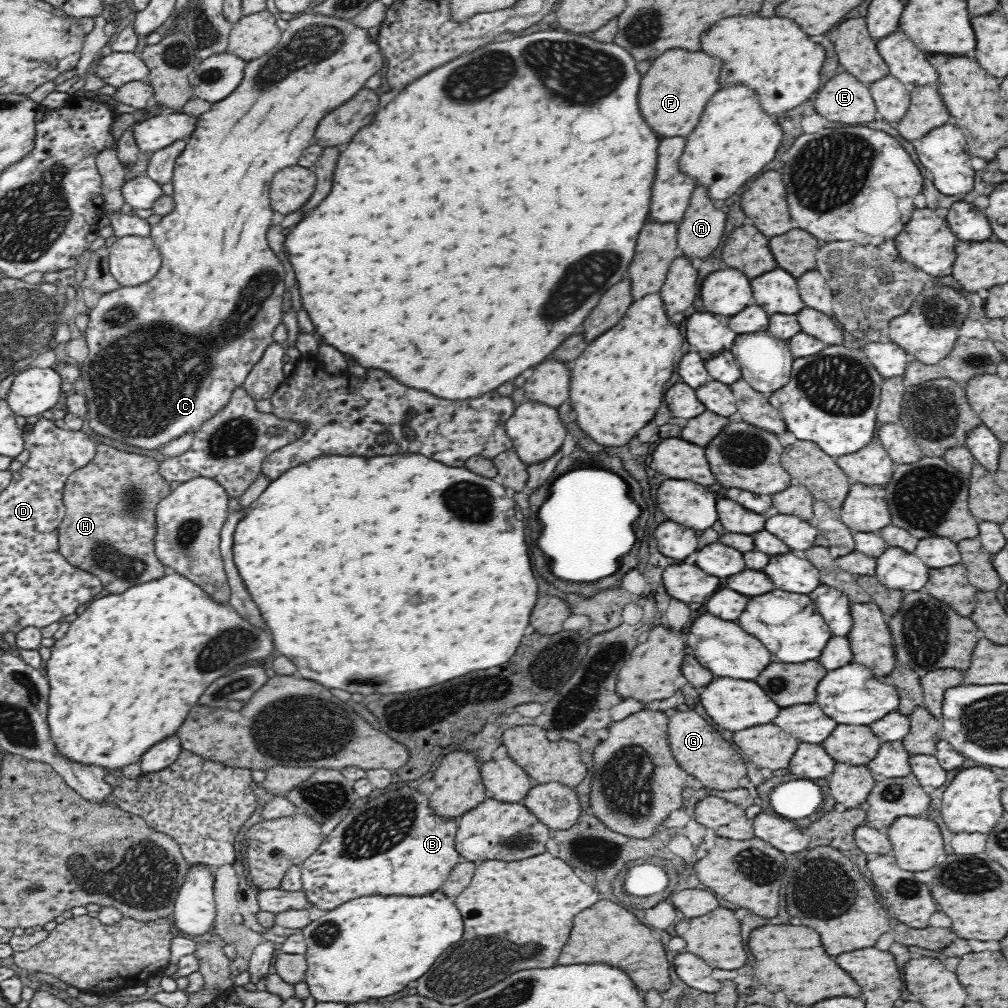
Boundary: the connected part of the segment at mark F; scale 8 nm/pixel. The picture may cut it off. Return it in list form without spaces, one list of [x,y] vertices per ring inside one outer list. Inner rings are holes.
[[[668,50],[661,54],[642,75],[638,90],[638,106],[642,118],[660,138],[688,136],[702,116],[702,110],[718,91],[718,76],[722,63],[704,52]]]

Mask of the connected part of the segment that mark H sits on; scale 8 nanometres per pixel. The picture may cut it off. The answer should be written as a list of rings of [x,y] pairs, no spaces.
[[[97,444],[97,456],[92,464],[72,473],[63,490],[65,517],[59,527],[59,551],[70,565],[88,571],[100,579],[104,590],[120,594],[131,586],[162,578],[166,568],[154,552],[156,515],[154,510],[170,493],[170,483],[160,475],[158,462],[150,456],[138,456]]]

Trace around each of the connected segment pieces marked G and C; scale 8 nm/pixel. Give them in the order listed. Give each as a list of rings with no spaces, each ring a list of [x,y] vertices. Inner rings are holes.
[[[676,712],[668,718],[668,740],[672,756],[686,773],[714,790],[732,790],[740,786],[740,778],[746,776],[746,764],[736,748],[724,740],[702,716],[696,712]]]
[[[302,12],[287,22],[283,19],[278,20],[278,26],[282,30],[282,42],[261,58],[247,62],[238,88],[228,98],[212,103],[210,111],[197,117],[194,130],[187,139],[182,154],[174,160],[171,180],[174,191],[172,195],[175,201],[174,210],[163,216],[156,225],[151,226],[150,236],[161,254],[160,270],[154,278],[142,283],[139,288],[123,286],[118,290],[102,293],[96,305],[89,309],[89,322],[82,332],[89,353],[88,358],[78,366],[79,377],[84,382],[88,410],[84,419],[88,420],[92,431],[106,439],[118,440],[136,448],[154,450],[163,448],[169,442],[187,433],[195,435],[196,432],[200,432],[204,422],[212,420],[216,414],[220,414],[228,406],[234,391],[243,386],[252,367],[262,358],[268,345],[273,343],[272,333],[278,324],[282,323],[282,296],[285,291],[284,266],[282,266],[280,256],[274,256],[274,251],[270,250],[266,244],[266,232],[272,226],[270,222],[272,222],[272,214],[275,213],[270,208],[270,182],[278,170],[298,164],[296,158],[300,158],[302,150],[308,148],[306,144],[314,138],[314,130],[318,122],[322,120],[322,116],[342,106],[356,92],[364,88],[366,80],[382,68],[385,60],[381,55],[379,45],[370,42],[367,30],[354,26],[348,20]]]

